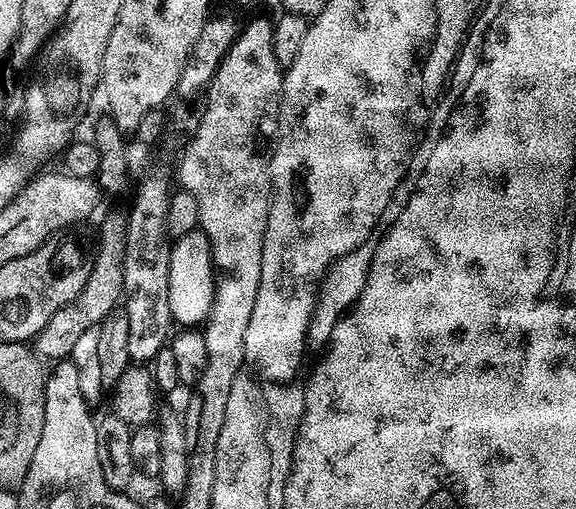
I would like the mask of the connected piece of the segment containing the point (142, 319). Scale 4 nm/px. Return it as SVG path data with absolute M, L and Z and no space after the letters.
M164 169L148 174L138 187L135 186L132 207L127 212L125 247L122 250L122 309L128 315L128 355L131 362L138 365L153 362L155 355L169 342L174 325L168 302L172 241L167 231L167 221L168 203L174 192L172 183L171 172L169 175Z

